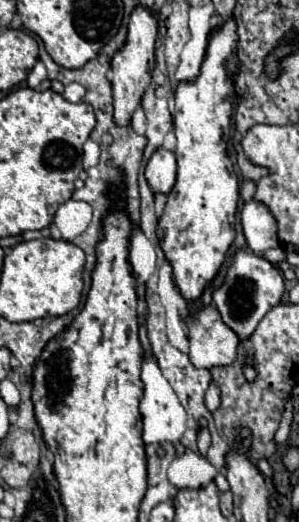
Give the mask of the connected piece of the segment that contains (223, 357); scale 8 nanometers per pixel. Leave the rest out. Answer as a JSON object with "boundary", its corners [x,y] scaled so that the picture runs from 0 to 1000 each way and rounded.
{"boundary":[[[706,584],[625,611],[632,688],[652,703],[759,703],[793,688],[799,646],[746,619],[732,596]]]}

